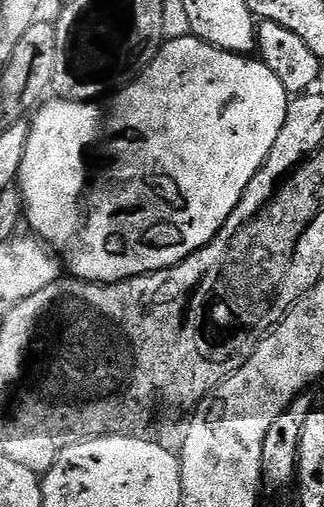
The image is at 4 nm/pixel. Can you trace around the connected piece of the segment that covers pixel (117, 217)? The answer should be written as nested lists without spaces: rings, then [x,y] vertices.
[[[194,35],[186,36],[175,37],[172,41],[171,38],[164,40],[159,54],[147,64],[147,68],[131,84],[118,90],[106,101],[73,101],[51,97],[44,100],[30,118],[29,139],[26,140],[25,156],[17,178],[23,197],[25,225],[48,249],[57,254],[62,268],[66,272],[68,269],[72,278],[92,283],[128,281],[131,277],[172,269],[208,245],[237,207],[253,175],[263,168],[269,151],[273,151],[273,143],[277,143],[277,135],[281,135],[281,127],[285,127],[289,94],[285,87],[281,87],[281,79],[277,79],[277,75],[273,75],[273,71],[269,71],[263,61],[218,49]]]

